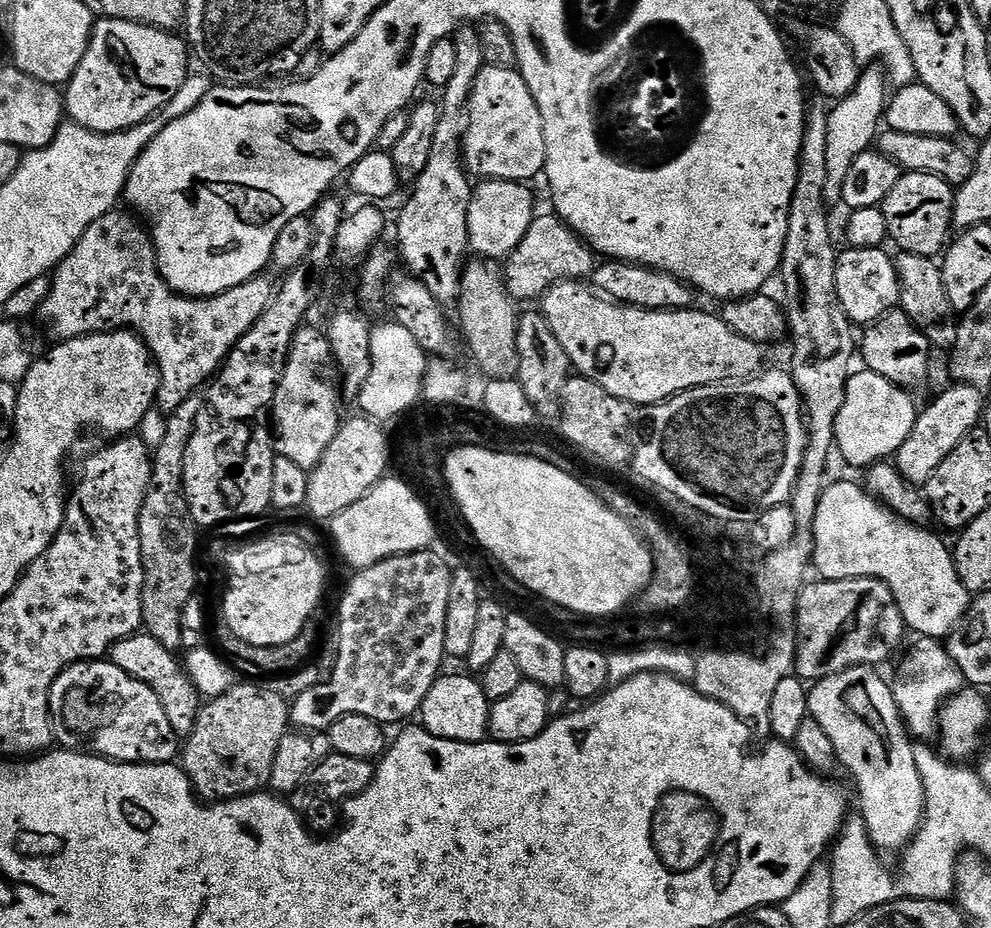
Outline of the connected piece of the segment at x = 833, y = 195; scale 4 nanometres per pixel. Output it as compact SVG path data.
M868 66L863 69L854 86L854 90L846 98L835 101L828 112L826 122L826 188L824 190L825 205L839 205L842 201L842 182L858 154L869 151L878 135L878 129L886 116L890 99L890 85L883 68Z

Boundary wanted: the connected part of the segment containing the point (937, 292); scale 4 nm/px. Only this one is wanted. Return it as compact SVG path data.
M900 252L895 257L895 262L900 283L899 311L907 314L910 322L914 322L914 326L927 338L933 349L950 350L958 338L958 314L950 306L950 298L946 298L940 264L931 256L909 252Z

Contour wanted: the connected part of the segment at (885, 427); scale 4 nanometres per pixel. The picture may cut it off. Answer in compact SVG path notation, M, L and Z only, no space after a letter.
M867 370L849 375L846 398L836 419L835 451L848 464L861 470L895 457L902 442L910 438L918 415L918 404L911 400L909 393L894 382Z

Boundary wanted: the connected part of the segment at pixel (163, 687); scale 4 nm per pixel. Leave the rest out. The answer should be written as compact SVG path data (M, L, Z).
M137 634L119 640L111 650L110 660L126 670L126 674L146 682L146 686L158 694L158 702L162 702L162 710L166 710L170 726L174 726L177 737L186 738L194 730L196 719L200 716L202 697L192 685L192 679L185 672L183 663L172 656L175 656L173 649L162 646L162 642L147 634Z

